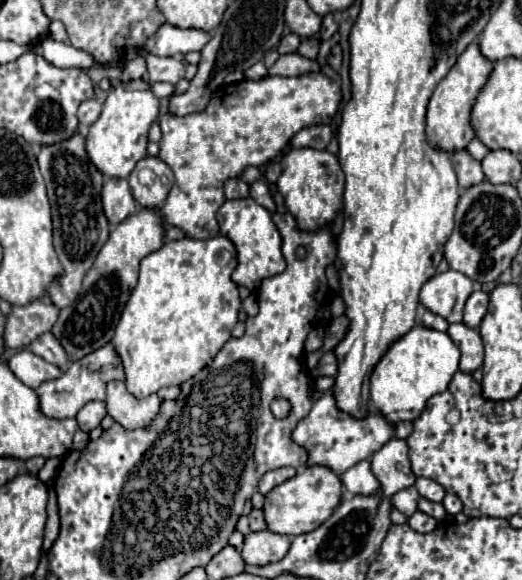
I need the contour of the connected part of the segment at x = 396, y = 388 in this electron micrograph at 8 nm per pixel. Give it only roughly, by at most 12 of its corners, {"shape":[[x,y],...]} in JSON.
{"shape":[[416,323],[370,375],[374,409],[414,421],[448,387],[460,349]]}

